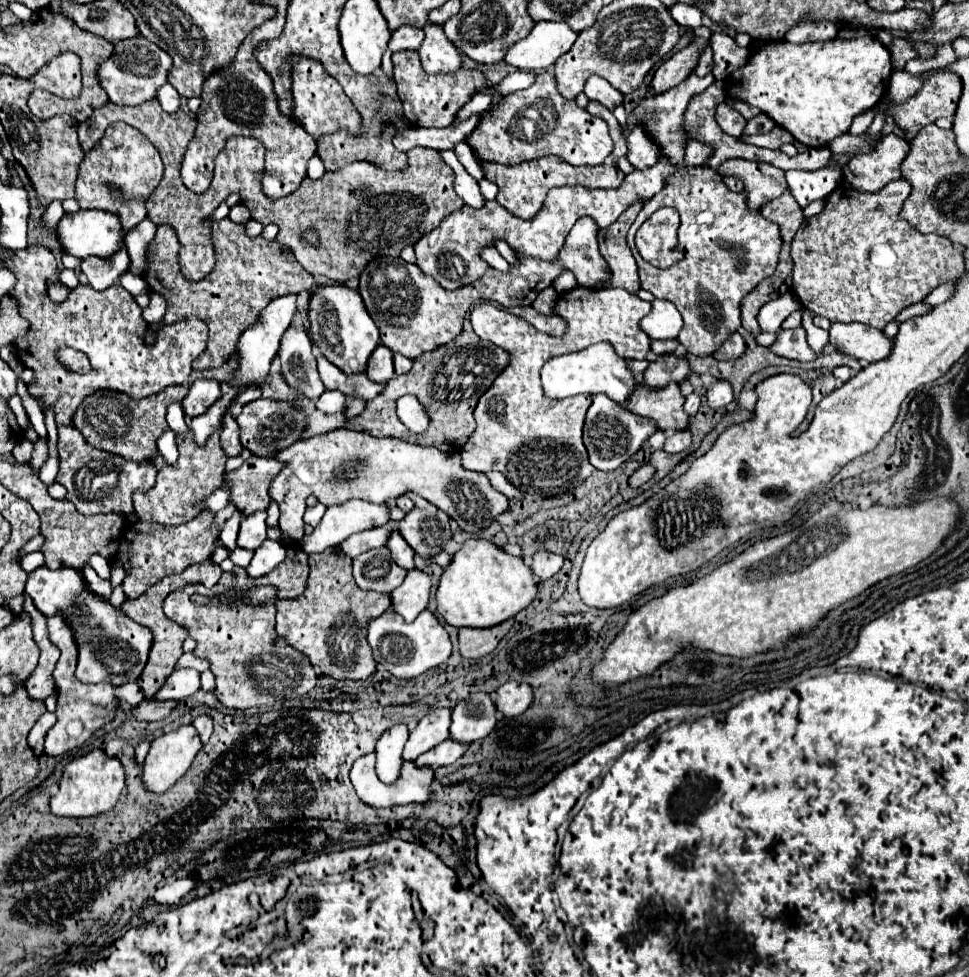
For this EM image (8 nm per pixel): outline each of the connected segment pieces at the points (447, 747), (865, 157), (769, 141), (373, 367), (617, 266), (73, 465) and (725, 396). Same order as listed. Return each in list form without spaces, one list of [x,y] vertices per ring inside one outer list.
[[[452,738],[440,742],[438,746],[434,746],[432,750],[424,752],[422,756],[416,758],[416,766],[434,766],[434,764],[440,764],[440,766],[446,766],[446,764],[452,764],[456,762],[460,756],[464,756],[468,744],[462,744],[462,742],[456,742]]]
[[[896,134],[880,136],[874,150],[858,154],[848,162],[844,180],[862,192],[878,192],[888,182],[900,178],[900,162],[908,154],[910,146]]]
[[[776,126],[768,134],[760,134],[760,136],[740,136],[740,140],[762,146],[762,148],[772,148],[772,150],[778,150],[786,142],[794,142],[792,134],[788,134],[788,130],[780,130],[780,126]]]
[[[378,344],[376,350],[372,352],[372,356],[370,356],[370,360],[368,360],[366,376],[368,376],[372,382],[380,382],[380,384],[386,384],[386,382],[394,376],[392,352],[390,352],[384,344]]]
[[[644,202],[632,204],[612,226],[598,232],[600,254],[608,264],[608,280],[604,280],[604,284],[598,284],[596,288],[624,288],[632,294],[640,290],[638,266],[626,244],[626,232],[642,206]]]
[[[58,426],[58,454],[60,454],[60,470],[56,482],[62,484],[70,500],[80,514],[124,514],[130,516],[132,496],[136,492],[150,490],[156,480],[156,466],[152,462],[130,462],[122,456],[114,456],[110,452],[100,452],[86,444],[84,436],[74,426]]]
[[[716,380],[716,382],[706,390],[706,400],[708,400],[708,406],[710,406],[710,408],[722,408],[722,406],[728,406],[728,404],[734,400],[730,382]]]

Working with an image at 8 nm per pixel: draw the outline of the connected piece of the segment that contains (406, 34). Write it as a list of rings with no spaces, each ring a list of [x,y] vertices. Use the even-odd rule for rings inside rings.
[[[400,26],[400,30],[392,30],[388,48],[392,52],[400,52],[400,50],[418,50],[420,42],[424,40],[424,32],[420,28],[414,26]]]

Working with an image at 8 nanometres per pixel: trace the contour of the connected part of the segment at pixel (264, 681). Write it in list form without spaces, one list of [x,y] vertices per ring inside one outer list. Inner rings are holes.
[[[286,558],[284,562],[280,562],[280,566],[260,578],[250,578],[244,568],[234,566],[234,570],[224,572],[211,589],[202,584],[189,583],[164,600],[164,614],[184,626],[188,630],[188,636],[196,640],[196,648],[192,654],[210,662],[210,670],[216,676],[214,692],[224,706],[246,710],[254,706],[274,706],[284,700],[300,698],[316,686],[316,672],[308,658],[304,658],[304,654],[288,646],[284,638],[276,638],[276,610],[272,604],[200,606],[190,602],[191,595],[212,596],[222,594],[222,590],[230,586],[236,590],[248,590],[254,584],[272,584],[278,588],[278,598],[298,598],[306,590],[308,572],[310,568],[306,558]]]

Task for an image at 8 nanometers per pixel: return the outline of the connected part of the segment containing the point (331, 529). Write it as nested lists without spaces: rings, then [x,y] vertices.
[[[350,500],[340,506],[332,506],[322,516],[320,524],[310,536],[300,540],[304,552],[324,552],[327,548],[337,547],[348,536],[380,526],[388,522],[388,510],[384,504],[370,504],[364,500]]]

